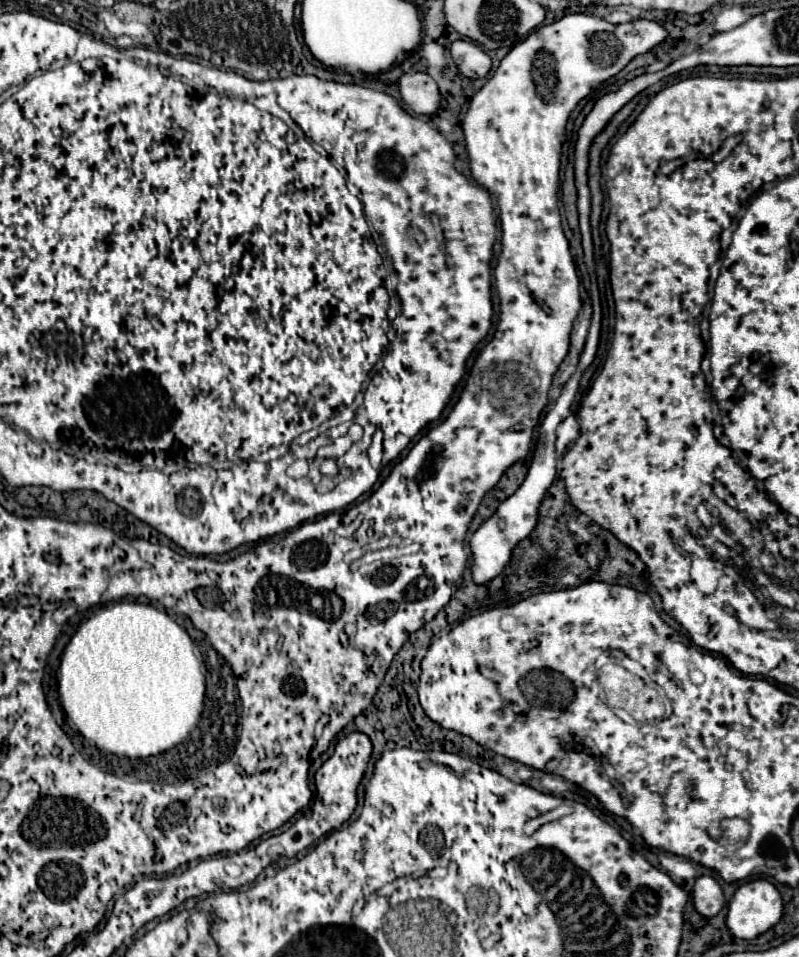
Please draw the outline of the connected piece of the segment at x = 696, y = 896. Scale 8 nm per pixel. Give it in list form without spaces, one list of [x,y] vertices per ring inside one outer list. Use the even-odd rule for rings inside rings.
[[[709,875],[699,877],[693,887],[693,903],[701,915],[715,917],[723,909],[723,903],[725,903],[721,885]]]

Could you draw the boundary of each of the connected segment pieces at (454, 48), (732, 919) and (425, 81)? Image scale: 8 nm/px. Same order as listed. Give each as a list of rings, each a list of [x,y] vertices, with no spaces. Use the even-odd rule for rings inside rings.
[[[469,39],[455,41],[451,45],[451,57],[453,57],[457,69],[469,79],[485,77],[491,69],[489,55],[477,43],[473,43]]]
[[[753,879],[735,891],[729,903],[727,927],[739,939],[755,939],[777,925],[781,915],[783,897],[779,889],[767,879]]]
[[[405,73],[399,79],[403,103],[417,115],[433,115],[439,109],[439,87],[427,73]]]

